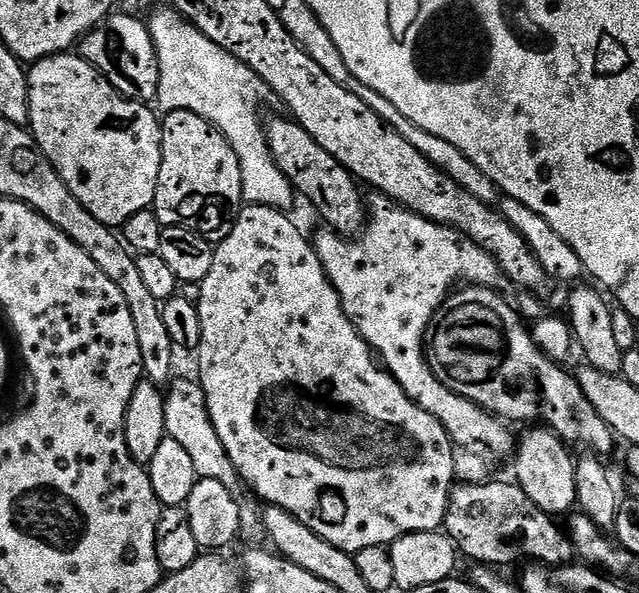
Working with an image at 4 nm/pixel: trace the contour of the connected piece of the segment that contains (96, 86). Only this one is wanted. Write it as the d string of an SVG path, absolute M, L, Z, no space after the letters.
M65 53L62 55L51 55L50 57L46 57L45 59L40 59L37 61L37 63L31 64L27 68L28 73L28 88L30 89L30 117L28 118L28 122L30 124L30 130L32 135L36 139L36 143L38 146L40 146L40 152L45 155L46 158L48 158L49 161L54 165L54 169L58 172L58 174L62 177L62 181L67 185L67 187L70 189L70 193L74 193L74 197L78 197L78 201L80 202L83 207L90 213L94 213L94 217L98 217L98 221L102 221L107 227L116 229L119 228L119 223L124 223L124 231L122 230L122 238L127 244L129 248L133 252L142 254L142 255L155 255L160 250L160 246L162 245L162 233L164 232L165 227L163 227L160 222L158 221L158 217L156 216L155 210L149 209L152 207L152 202L154 201L154 197L156 196L156 190L158 189L158 173L162 169L162 137L160 136L160 124L161 120L158 118L157 112L153 110L149 104L139 102L134 99L128 99L124 95L119 95L119 93L112 88L110 85L110 81L108 78L106 78L104 75L100 74L100 71L98 69L94 69L94 65L90 65L85 59L80 58L79 54L76 53Z

